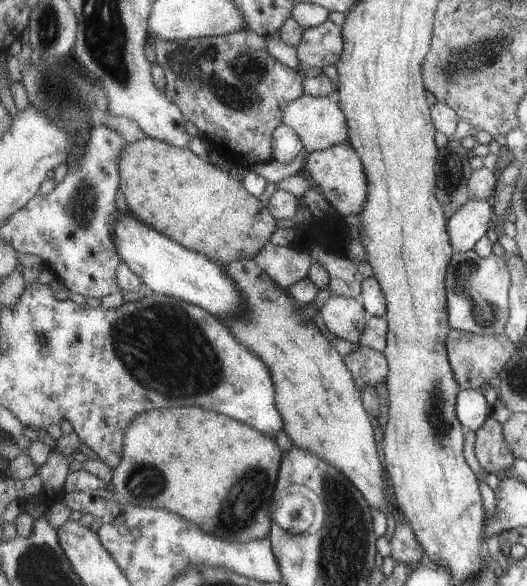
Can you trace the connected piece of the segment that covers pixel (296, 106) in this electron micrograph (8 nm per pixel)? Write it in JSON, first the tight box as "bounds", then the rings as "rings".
{"bounds":[282,94,350,153],"rings":[[[301,94],[301,97],[294,99],[287,106],[282,123],[291,126],[301,136],[309,153],[323,151],[343,142],[347,143],[350,139],[346,112],[343,111],[339,101],[331,100],[328,96],[313,97]]]}

